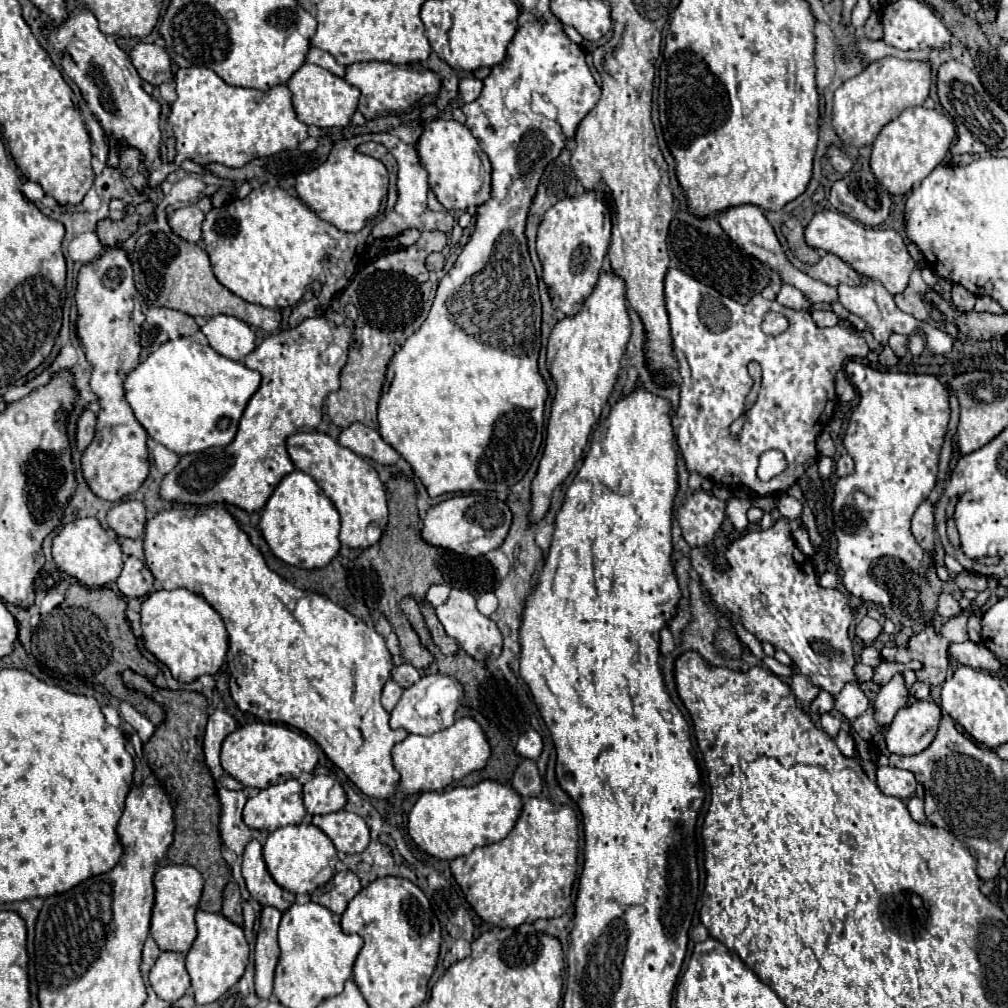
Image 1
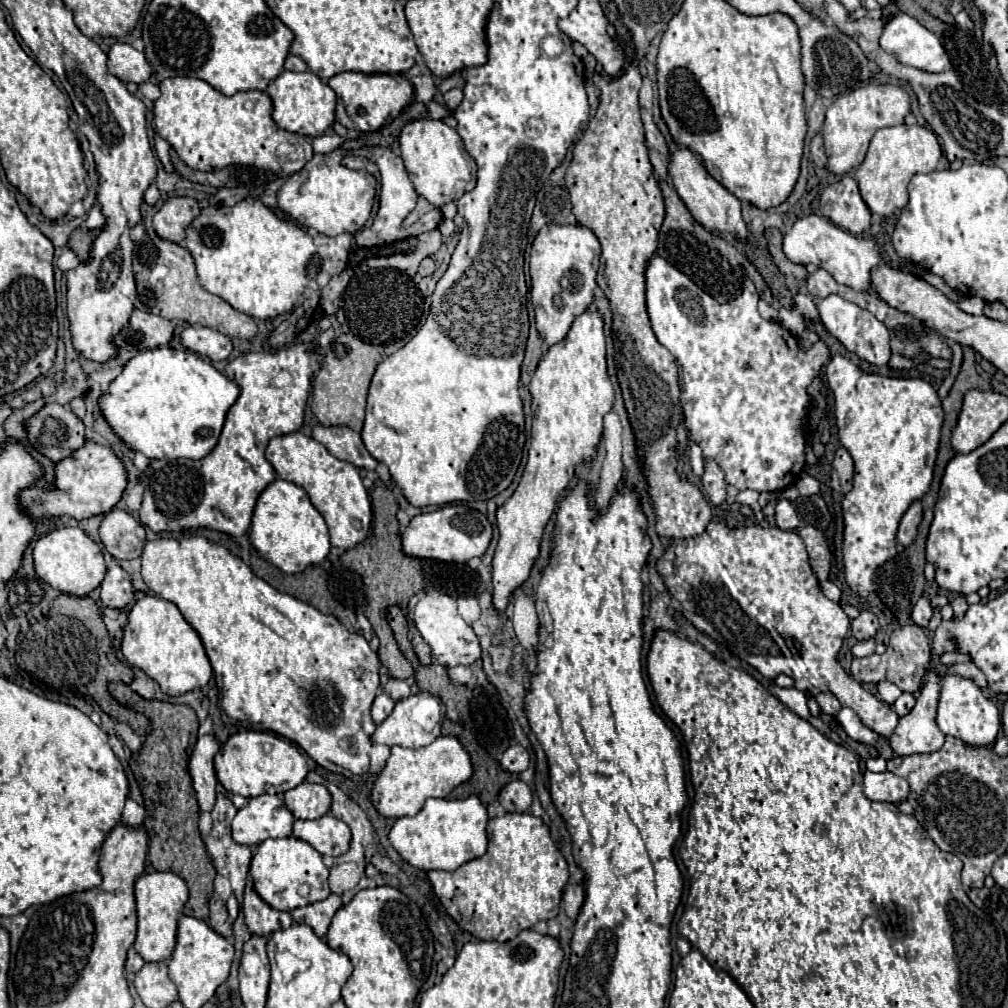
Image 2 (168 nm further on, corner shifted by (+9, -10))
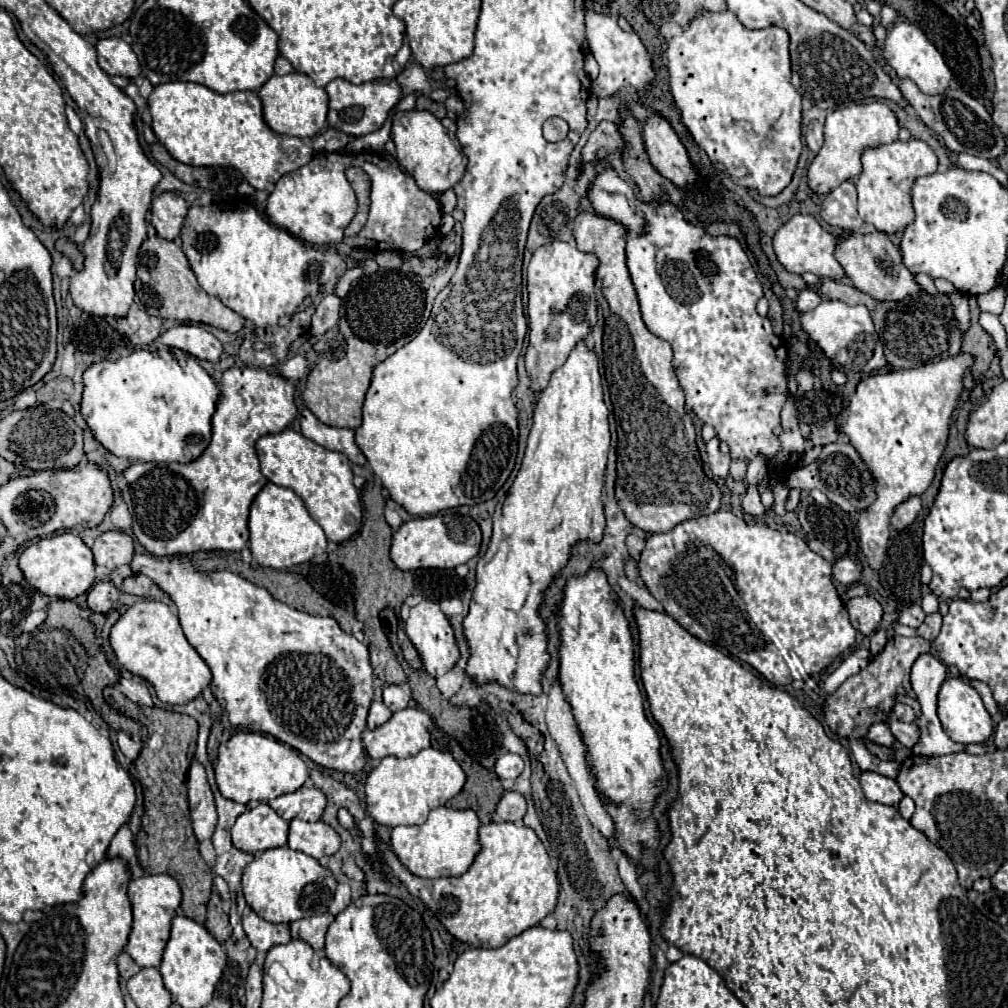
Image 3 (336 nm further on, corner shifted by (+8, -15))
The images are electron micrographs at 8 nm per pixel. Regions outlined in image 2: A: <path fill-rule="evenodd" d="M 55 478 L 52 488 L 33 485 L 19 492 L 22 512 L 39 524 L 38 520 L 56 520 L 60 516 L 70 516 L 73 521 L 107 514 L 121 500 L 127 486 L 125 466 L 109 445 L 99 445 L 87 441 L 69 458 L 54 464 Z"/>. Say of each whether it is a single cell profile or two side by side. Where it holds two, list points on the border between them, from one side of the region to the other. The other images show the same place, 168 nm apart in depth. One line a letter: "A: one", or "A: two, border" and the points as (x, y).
A: one

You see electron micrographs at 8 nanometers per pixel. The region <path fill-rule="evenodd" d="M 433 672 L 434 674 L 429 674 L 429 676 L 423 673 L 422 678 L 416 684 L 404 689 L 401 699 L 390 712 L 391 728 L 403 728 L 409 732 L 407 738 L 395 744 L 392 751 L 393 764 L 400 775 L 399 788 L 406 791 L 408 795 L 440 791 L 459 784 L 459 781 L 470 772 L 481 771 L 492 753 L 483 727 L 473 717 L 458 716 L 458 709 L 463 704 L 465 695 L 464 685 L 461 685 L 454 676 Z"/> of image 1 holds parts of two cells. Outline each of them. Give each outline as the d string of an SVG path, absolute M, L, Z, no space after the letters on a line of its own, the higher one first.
M433 672L434 674L429 674L429 676L423 673L416 684L404 689L401 699L390 712L391 728L403 728L411 734L428 736L428 734L450 728L454 723L454 719L459 714L458 709L463 704L464 685L461 685L454 676Z
M457 716L450 728L420 736L407 735L405 740L395 744L392 751L393 764L400 775L399 788L409 795L427 791L448 789L470 772L481 771L491 756L490 743L486 738L483 727L473 717Z

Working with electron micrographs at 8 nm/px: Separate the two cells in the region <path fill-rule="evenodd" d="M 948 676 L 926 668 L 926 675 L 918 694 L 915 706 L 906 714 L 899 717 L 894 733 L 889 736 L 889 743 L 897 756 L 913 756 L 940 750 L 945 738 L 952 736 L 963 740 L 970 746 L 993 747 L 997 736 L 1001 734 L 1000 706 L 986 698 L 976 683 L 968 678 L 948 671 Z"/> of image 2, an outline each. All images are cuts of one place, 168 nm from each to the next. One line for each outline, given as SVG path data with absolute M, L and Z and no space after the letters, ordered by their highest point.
M926 668L926 675L918 694L916 694L915 706L906 714L899 717L898 725L894 733L889 736L889 743L897 756L913 756L940 750L944 746L946 736L939 730L937 723L937 709L941 692L940 672L934 672Z
M948 671L948 676L942 674L941 692L937 709L937 723L939 730L947 736L959 738L970 746L993 747L997 736L1001 734L1000 706L986 698L987 692L983 691L976 683L968 678Z

